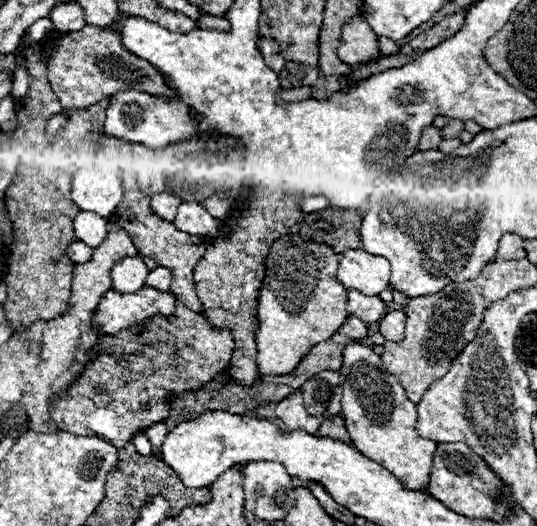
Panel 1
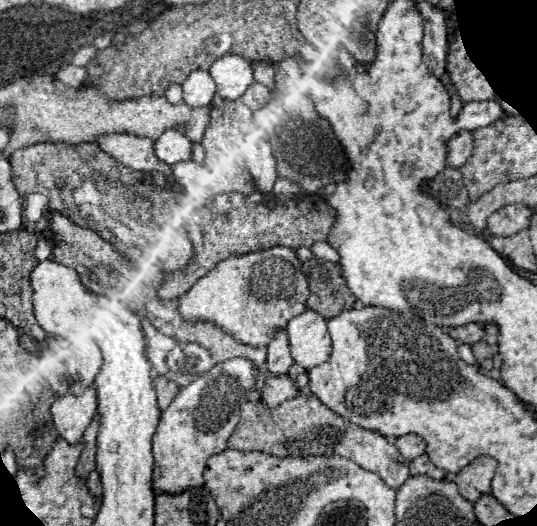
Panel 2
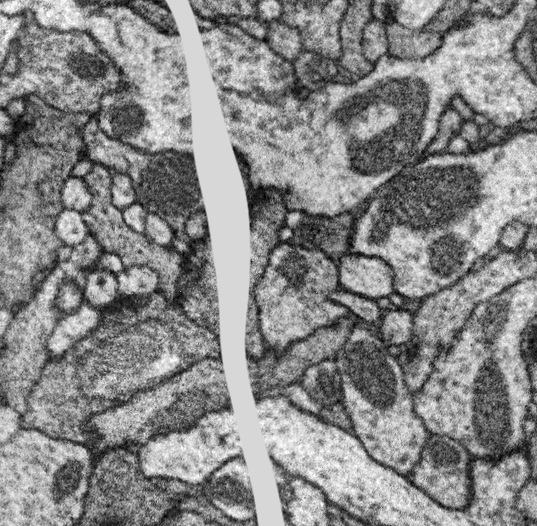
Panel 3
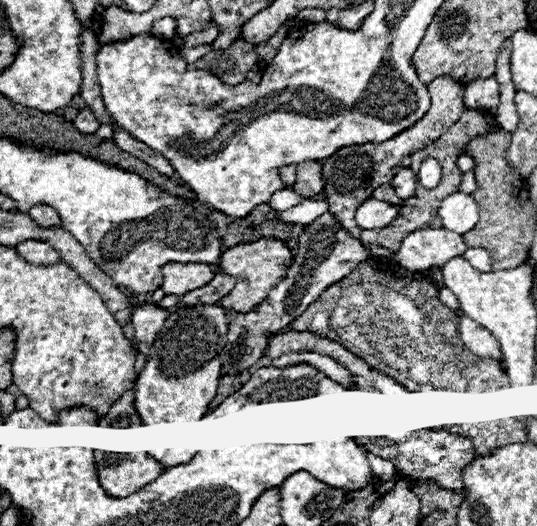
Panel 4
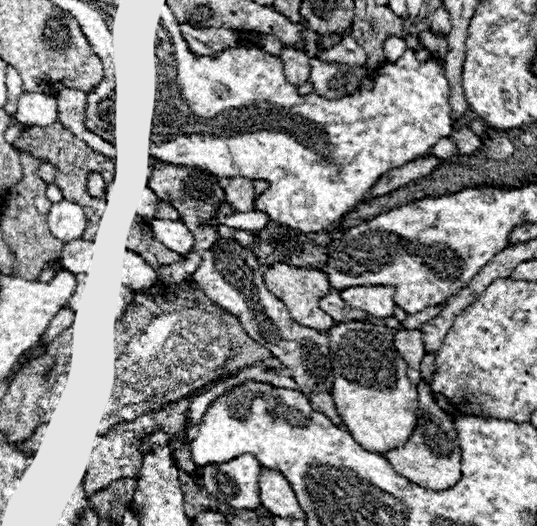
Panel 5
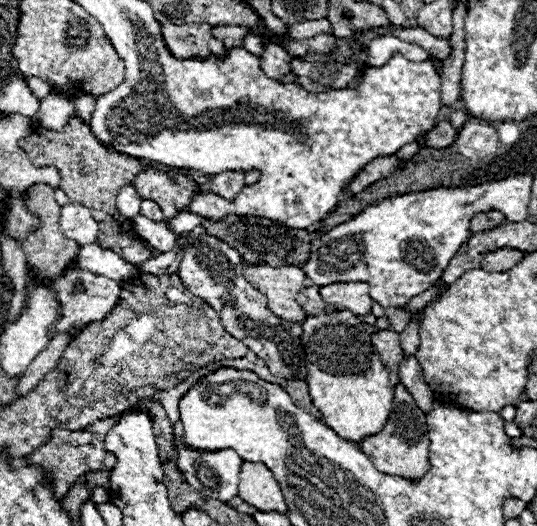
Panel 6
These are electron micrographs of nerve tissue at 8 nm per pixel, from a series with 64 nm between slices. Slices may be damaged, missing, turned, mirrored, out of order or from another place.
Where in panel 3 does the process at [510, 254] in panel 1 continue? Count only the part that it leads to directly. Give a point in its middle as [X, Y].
[512, 237]

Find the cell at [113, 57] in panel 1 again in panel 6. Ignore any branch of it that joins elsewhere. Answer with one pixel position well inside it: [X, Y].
[58, 40]

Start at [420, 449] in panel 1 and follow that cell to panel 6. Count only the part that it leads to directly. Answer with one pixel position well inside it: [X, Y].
[347, 382]

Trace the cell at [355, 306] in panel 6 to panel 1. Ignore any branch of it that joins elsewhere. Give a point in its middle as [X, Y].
[369, 273]

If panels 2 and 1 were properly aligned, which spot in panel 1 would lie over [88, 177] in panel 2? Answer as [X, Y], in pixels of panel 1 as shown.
[106, 366]

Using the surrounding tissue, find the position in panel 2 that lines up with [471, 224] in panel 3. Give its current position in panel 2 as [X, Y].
[401, 401]

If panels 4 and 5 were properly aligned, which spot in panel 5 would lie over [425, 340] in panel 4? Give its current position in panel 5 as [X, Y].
[132, 365]

